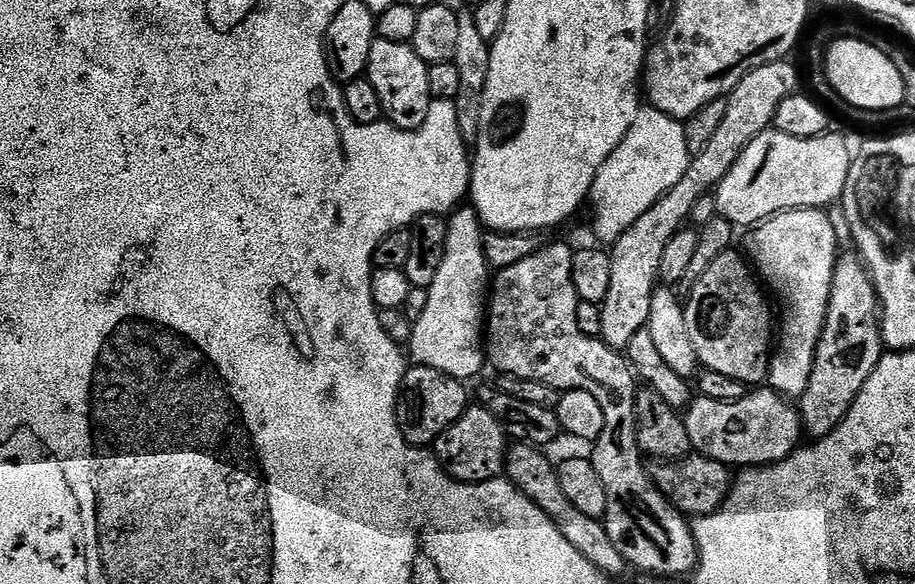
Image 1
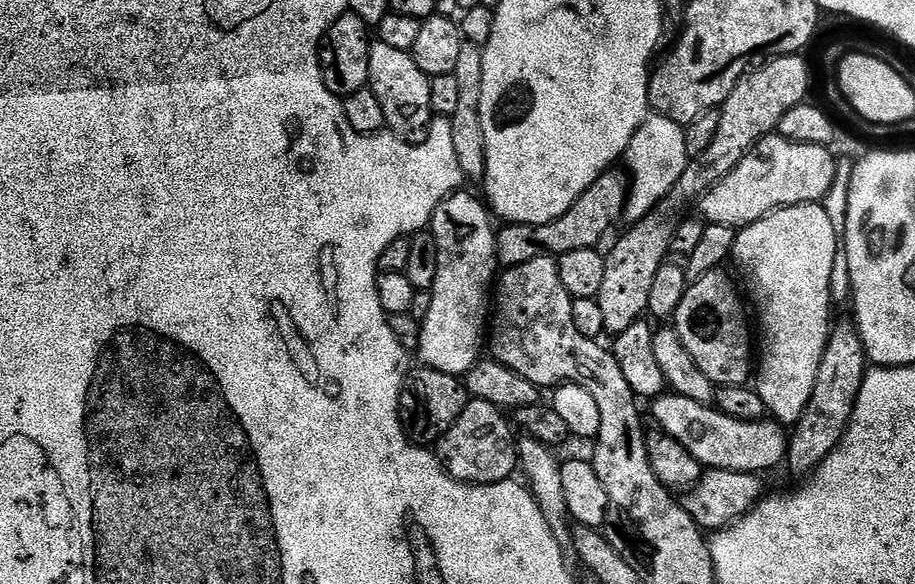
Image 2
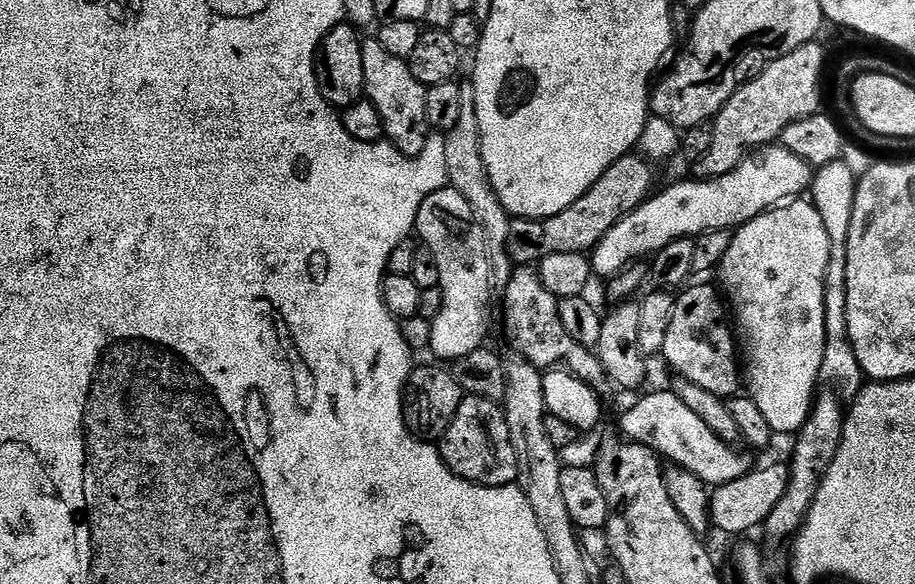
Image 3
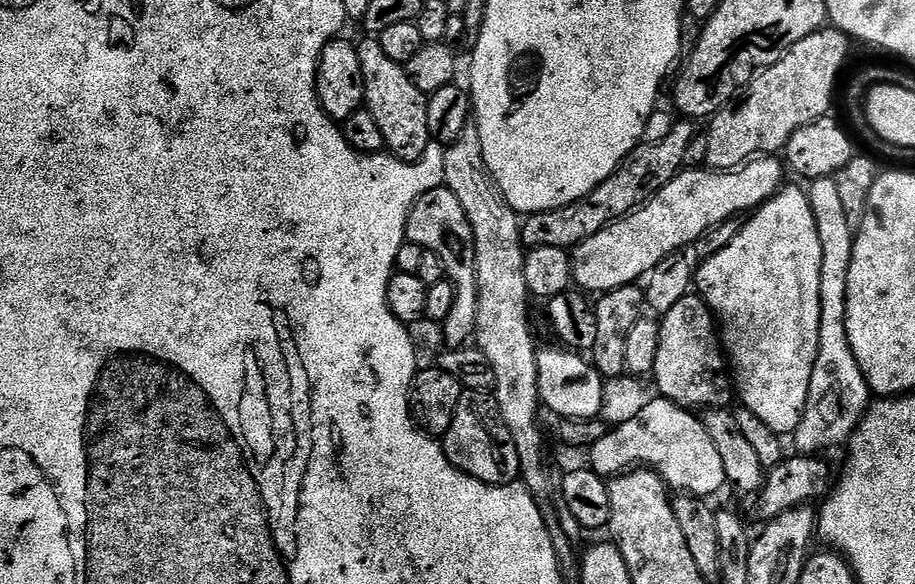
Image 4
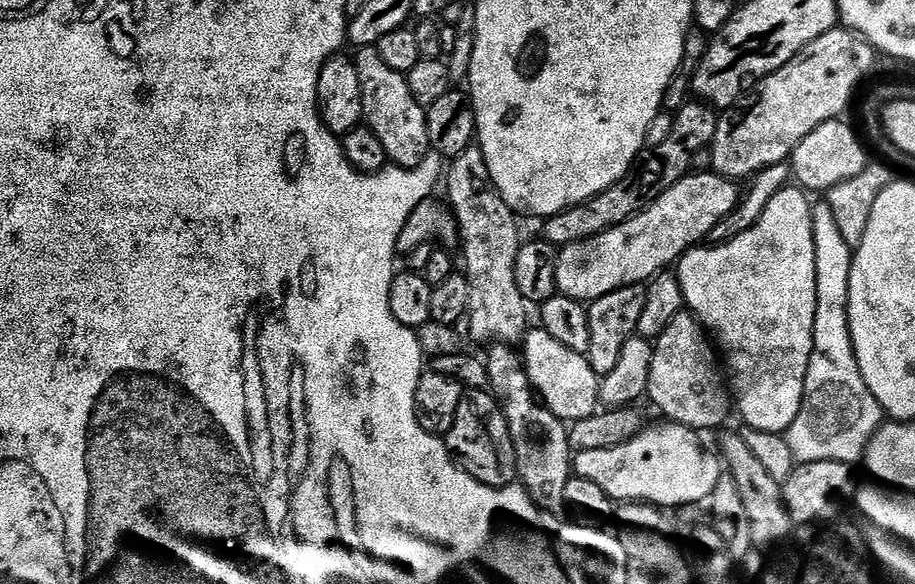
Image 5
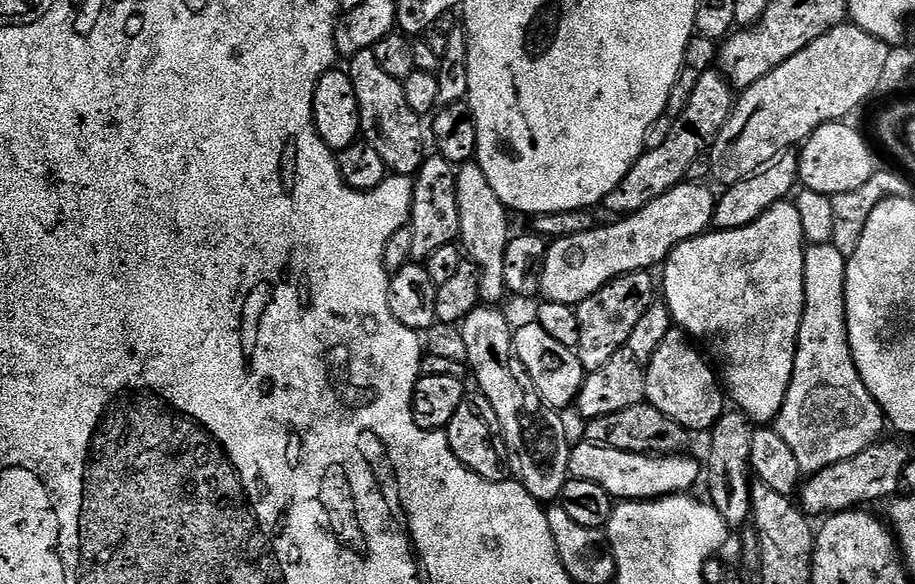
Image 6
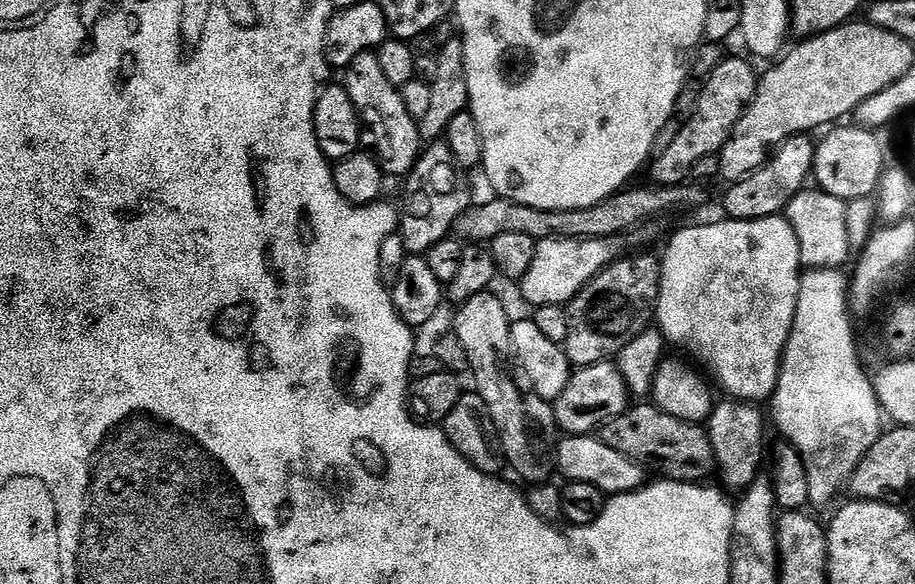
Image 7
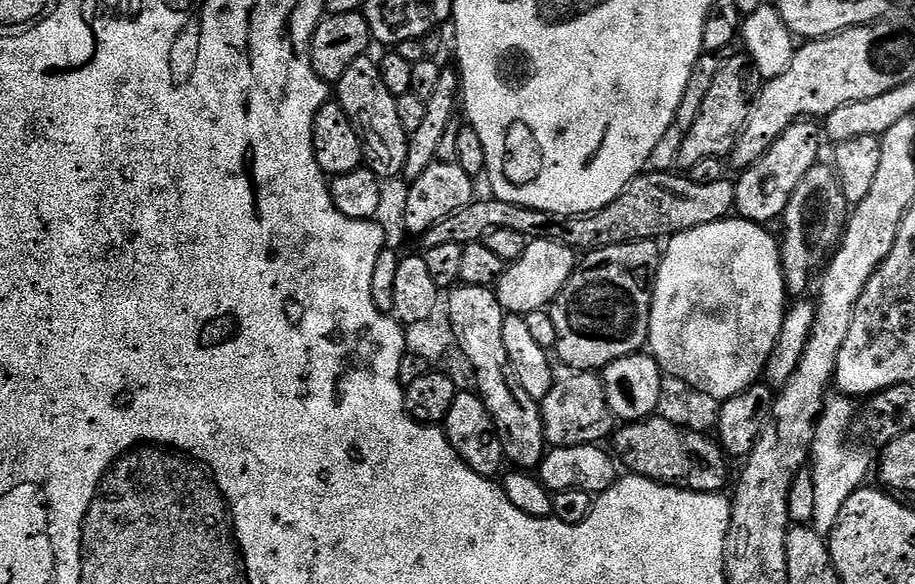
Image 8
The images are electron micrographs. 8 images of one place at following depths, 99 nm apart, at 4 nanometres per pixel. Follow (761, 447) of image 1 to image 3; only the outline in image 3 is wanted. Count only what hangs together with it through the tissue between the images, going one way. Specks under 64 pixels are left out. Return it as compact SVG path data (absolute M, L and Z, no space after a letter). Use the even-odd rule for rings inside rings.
M670 390L652 392L644 396L620 420L619 431L634 444L651 448L657 456L669 465L690 470L709 486L734 482L751 472L754 461L743 456L739 447L722 442L698 414L692 413ZM624 431L624 432L623 432ZM668 459L668 460L667 460Z

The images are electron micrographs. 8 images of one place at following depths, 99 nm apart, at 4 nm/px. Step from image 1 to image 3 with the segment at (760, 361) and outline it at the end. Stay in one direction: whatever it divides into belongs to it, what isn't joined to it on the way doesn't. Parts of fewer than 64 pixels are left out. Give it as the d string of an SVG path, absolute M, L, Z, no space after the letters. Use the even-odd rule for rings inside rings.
M695 284L679 293L670 330L666 330L662 359L676 371L679 379L702 386L702 390L710 390L715 396L731 398L741 391L742 368L738 363L738 341L730 327L726 300L715 287Z

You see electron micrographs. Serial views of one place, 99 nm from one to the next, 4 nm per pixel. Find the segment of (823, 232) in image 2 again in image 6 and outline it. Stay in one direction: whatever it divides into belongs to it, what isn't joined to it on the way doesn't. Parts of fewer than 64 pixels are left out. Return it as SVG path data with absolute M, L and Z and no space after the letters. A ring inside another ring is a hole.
M785 202L776 204L770 210L766 210L766 214L762 214L762 218L758 218L758 222L754 222L750 226L742 226L738 230L730 230L729 232L709 230L702 236L695 236L692 240L682 242L671 252L662 265L662 271L664 271L662 300L670 310L673 325L687 333L693 341L699 342L701 345L708 344L709 349L707 348L707 351L709 353L712 351L716 355L717 361L715 360L715 363L718 365L723 387L726 389L731 403L733 400L736 403L733 405L753 422L775 421L779 411L782 410L783 403L786 401L787 388L790 386L791 376L794 374L796 343L798 342L799 327L802 326L802 314L804 313L805 247L806 239L804 237L802 219L799 217L799 210L796 209L795 203Z

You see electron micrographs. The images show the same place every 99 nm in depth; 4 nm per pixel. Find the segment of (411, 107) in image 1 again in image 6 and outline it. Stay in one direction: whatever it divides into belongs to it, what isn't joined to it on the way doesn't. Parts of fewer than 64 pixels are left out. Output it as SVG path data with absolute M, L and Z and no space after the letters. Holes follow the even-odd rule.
M370 48L351 56L347 64L348 77L350 82L354 82L354 94L358 94L363 143L378 150L378 155L382 162L386 162L389 173L415 177L426 159L426 128L425 125L424 128L420 125L423 124L422 117L414 114L414 110L410 110L409 104L406 103L403 83L390 78L390 74L382 71Z

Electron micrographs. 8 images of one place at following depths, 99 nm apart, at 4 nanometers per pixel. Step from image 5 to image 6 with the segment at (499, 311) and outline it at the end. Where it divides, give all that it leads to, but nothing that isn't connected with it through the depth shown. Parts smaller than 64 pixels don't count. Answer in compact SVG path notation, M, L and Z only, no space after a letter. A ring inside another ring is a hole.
M475 162L462 164L456 168L456 197L460 223L459 243L467 259L476 264L480 271L480 299L488 306L499 305L499 300L508 292L502 269L506 259L506 246L510 239L510 209L500 201L498 194L494 194L494 186L490 186L486 174L482 174L482 166Z

